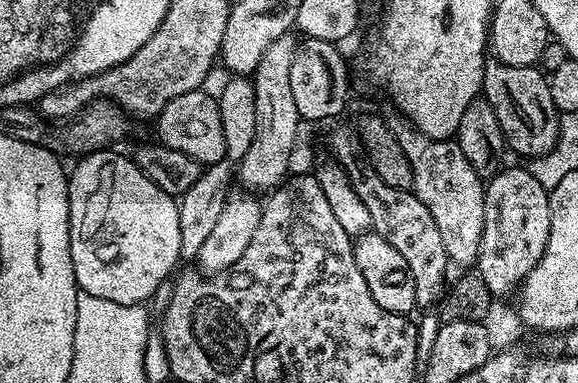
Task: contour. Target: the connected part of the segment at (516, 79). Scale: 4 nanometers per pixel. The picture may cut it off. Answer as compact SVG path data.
M490 58L487 59L484 78L482 79L481 95L496 110L496 122L500 122L500 130L506 139L507 149L518 156L530 156L537 158L546 156L556 146L558 141L558 126L560 113L556 102L552 102L552 90L550 81L545 75L538 73L537 67L528 66L504 66L504 62Z

